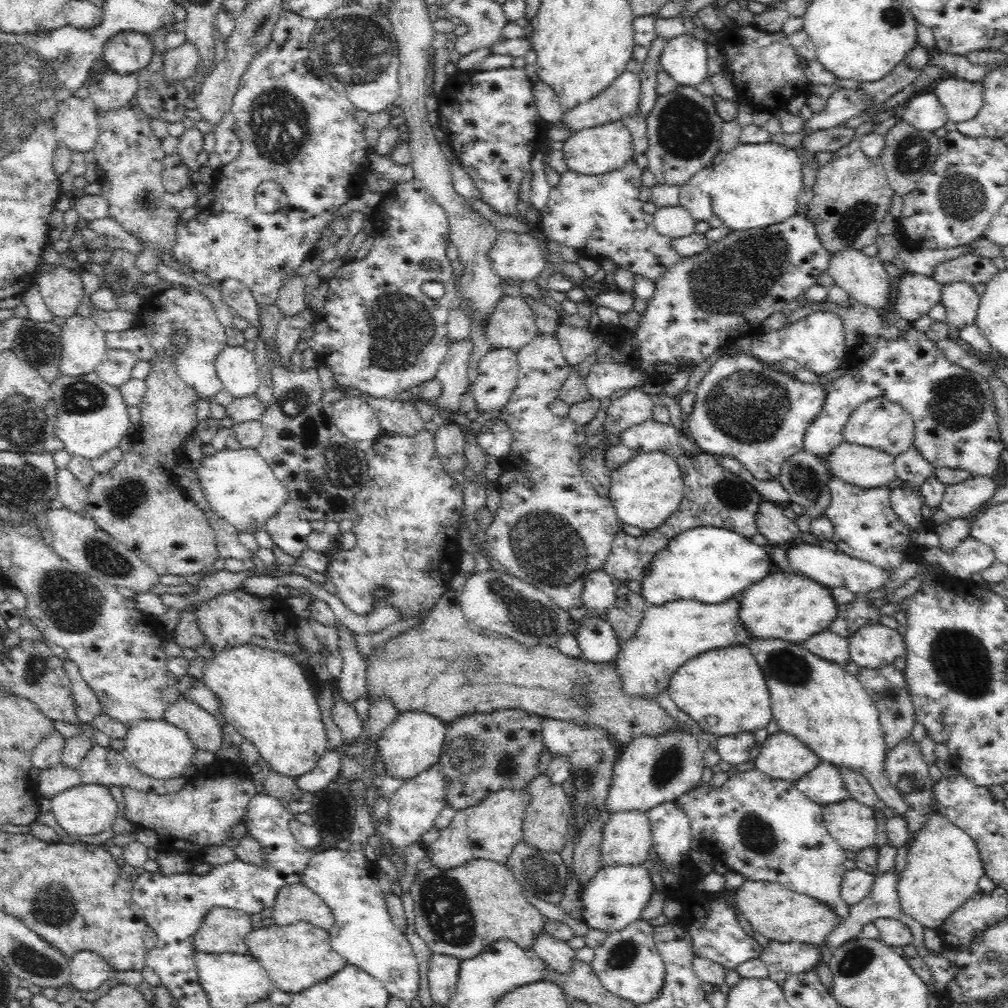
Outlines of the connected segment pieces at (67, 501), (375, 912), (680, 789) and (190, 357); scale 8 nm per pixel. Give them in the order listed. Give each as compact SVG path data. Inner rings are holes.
M68 468L57 470L58 496L64 508L81 512L87 508L88 488Z
M352 794L354 798L354 822L352 822L352 846L344 851L338 847L312 852L302 870L300 882L322 898L332 911L335 925L329 931L332 949L346 960L378 980L389 995L411 1001L418 997L419 963L405 933L391 921L386 910L384 890L378 883L375 864L364 855L362 844L374 835L374 819L365 795Z
M670 732L660 738L634 739L622 749L612 768L604 810L609 814L640 811L647 813L663 802L675 801L702 780L703 744L687 732Z
M174 284L160 294L154 294L152 308L154 308L156 320L150 320L150 318L140 320L142 324L138 324L138 328L140 328L138 333L133 332L132 329L105 333L107 348L129 350L137 360L146 362L170 355L178 378L195 388L202 399L211 400L217 392L223 389L216 374L214 362L218 353L227 345L226 329L216 318L214 307L196 289L183 284ZM176 333L188 337L188 342L184 342L184 344L171 342Z

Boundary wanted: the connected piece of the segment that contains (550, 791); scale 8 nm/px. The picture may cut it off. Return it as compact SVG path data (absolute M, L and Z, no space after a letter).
M545 773L536 776L527 786L532 800L527 806L523 818L523 841L532 849L540 852L560 853L568 840L568 822L571 818L570 804L562 785L552 782Z

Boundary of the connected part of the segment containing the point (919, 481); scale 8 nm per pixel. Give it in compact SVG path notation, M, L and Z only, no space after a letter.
M914 445L909 446L905 452L894 458L897 477L906 482L906 485L914 492L919 492L924 480L933 474L932 464L914 448Z

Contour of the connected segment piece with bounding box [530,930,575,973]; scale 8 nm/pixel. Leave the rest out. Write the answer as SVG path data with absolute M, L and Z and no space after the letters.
M543 932L531 943L532 950L548 967L564 973L569 970L575 951L566 942L557 940L551 934Z

